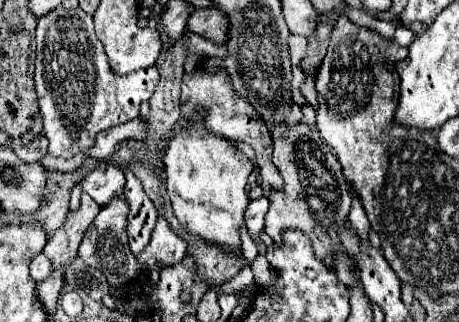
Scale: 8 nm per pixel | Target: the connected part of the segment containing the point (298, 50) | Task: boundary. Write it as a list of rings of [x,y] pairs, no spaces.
[[[289,34],[287,38],[287,46],[289,46],[289,56],[291,56],[291,64],[299,66],[301,58],[305,56],[305,48],[307,48],[307,40],[303,36],[297,34]]]

